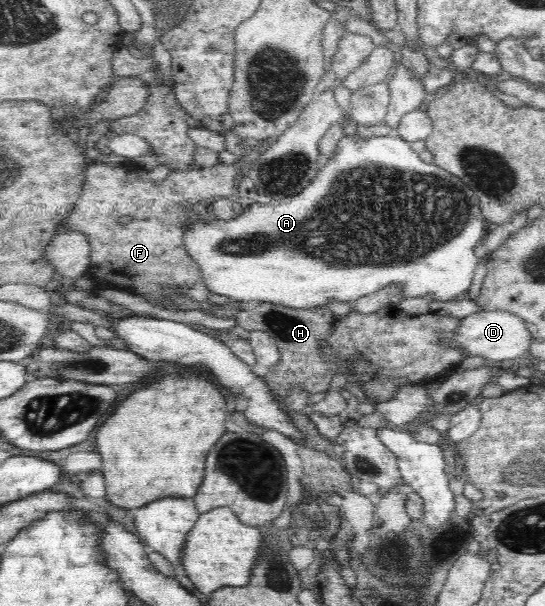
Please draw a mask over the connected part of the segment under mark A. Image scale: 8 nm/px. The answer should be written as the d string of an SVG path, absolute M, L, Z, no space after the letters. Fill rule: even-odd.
M349 113L345 114L341 121L343 121L345 136L335 146L330 159L324 160L320 169L317 170L317 176L315 176L315 180L312 180L313 184L307 186L303 192L295 196L289 196L289 198L283 198L279 202L269 202L269 204L261 204L261 206L254 204L253 201L251 208L245 205L241 216L239 215L234 219L213 220L213 224L197 222L197 224L193 224L189 228L189 232L185 234L185 250L201 267L202 283L205 284L211 293L223 295L232 301L243 302L247 305L254 302L275 302L289 308L323 308L323 305L327 305L327 302L332 300L339 302L357 301L359 298L383 290L385 287L398 284L404 287L402 299L431 296L433 301L451 302L457 296L461 296L461 294L469 291L475 269L479 266L479 262L481 262L473 249L487 236L485 217L483 212L481 212L481 206L479 206L479 200L476 199L476 194L469 190L467 186L463 186L463 182L459 178L455 178L453 174L449 174L447 170L443 170L443 168L435 166L435 164L425 164L419 157L419 153L413 150L403 138L389 134L381 137L372 136L370 139L358 139L356 128L359 124ZM439 188L441 188L441 192L445 192L445 202L439 200Z

